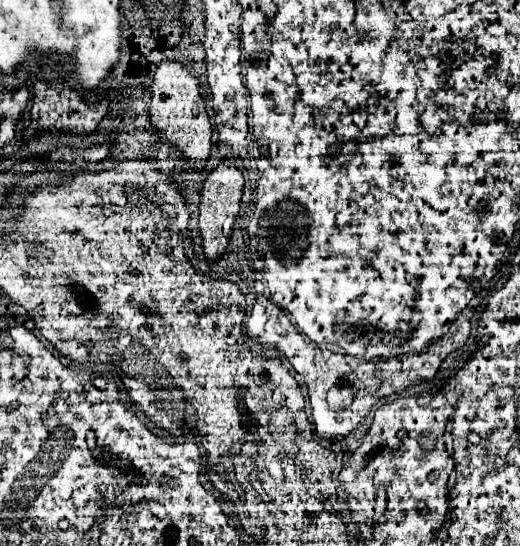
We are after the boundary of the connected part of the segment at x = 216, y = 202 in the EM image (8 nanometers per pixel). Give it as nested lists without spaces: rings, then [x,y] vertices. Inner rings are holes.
[[[221,160],[221,164],[207,174],[199,204],[199,232],[203,238],[203,252],[209,262],[217,262],[227,250],[233,222],[239,214],[241,196],[243,196],[243,174],[233,166],[231,160]]]

